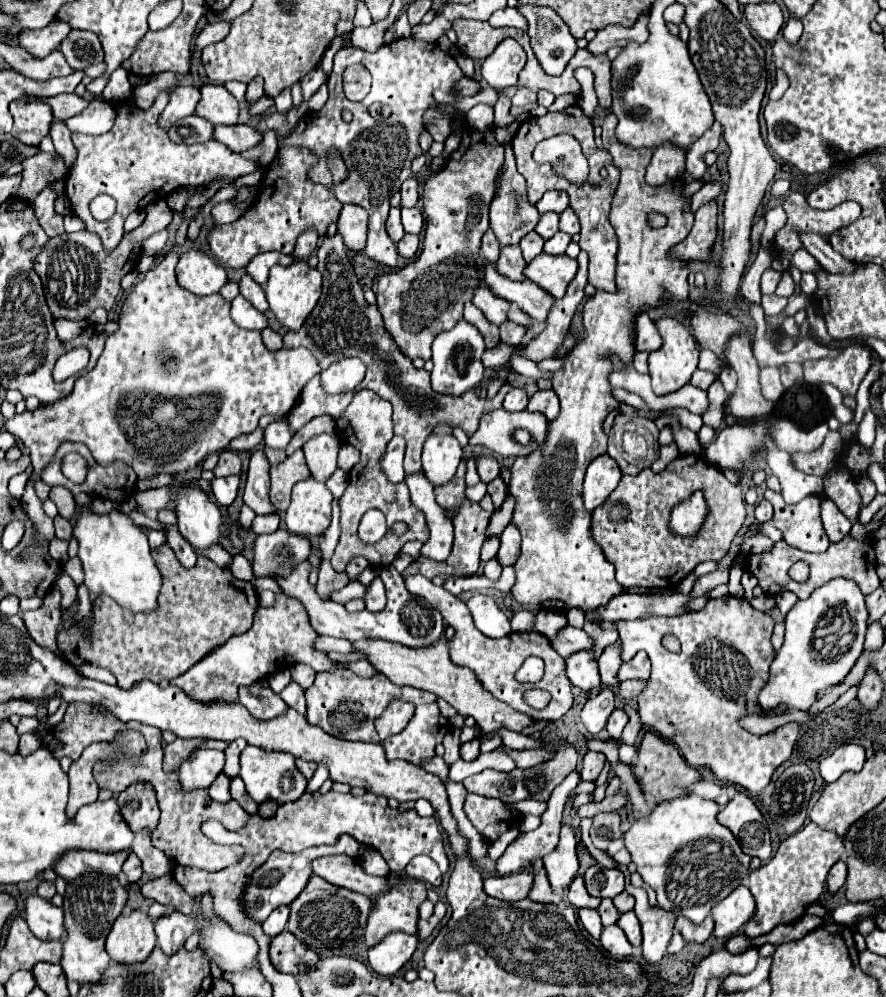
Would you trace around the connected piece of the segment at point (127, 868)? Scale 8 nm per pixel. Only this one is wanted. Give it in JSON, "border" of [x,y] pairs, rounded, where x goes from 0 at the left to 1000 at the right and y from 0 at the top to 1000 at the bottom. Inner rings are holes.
{"border":[[[148,855],[146,861],[141,863],[141,867],[139,867],[139,875],[141,875],[141,879],[143,879],[146,885],[155,885],[155,883],[159,881],[159,877],[161,877],[161,873],[159,873],[159,863],[155,861],[152,855]]]}

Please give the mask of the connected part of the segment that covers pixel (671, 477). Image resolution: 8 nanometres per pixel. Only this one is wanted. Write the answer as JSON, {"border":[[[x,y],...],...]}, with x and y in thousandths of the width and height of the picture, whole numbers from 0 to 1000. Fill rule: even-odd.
{"border":[[[775,455],[775,457],[766,457],[764,461],[760,461],[744,475],[739,475],[735,469],[723,471],[719,477],[703,475],[701,483],[687,495],[687,499],[669,512],[667,538],[681,550],[683,560],[694,568],[696,584],[701,588],[705,588],[705,590],[728,590],[728,592],[733,592],[733,590],[762,590],[775,576],[782,574],[782,570],[789,564],[796,564],[796,562],[812,564],[821,556],[823,546],[830,540],[830,536],[834,534],[839,522],[841,522],[841,504],[839,504],[836,485],[825,485],[812,469],[805,469],[802,465],[798,465],[793,455]],[[782,491],[793,491],[796,497],[798,497],[800,518],[796,522],[796,530],[791,530],[787,540],[757,538],[757,534],[753,532],[755,514],[773,497],[780,497]]]}

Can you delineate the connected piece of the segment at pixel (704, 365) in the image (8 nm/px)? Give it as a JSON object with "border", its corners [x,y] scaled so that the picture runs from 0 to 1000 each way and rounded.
{"border":[[[793,350],[790,352],[788,369],[791,371],[802,372],[810,376],[817,368],[817,362],[814,361],[806,353]]]}

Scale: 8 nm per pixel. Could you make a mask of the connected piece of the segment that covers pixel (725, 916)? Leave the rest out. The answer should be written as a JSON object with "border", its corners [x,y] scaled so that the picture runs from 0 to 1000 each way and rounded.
{"border":[[[843,889],[830,891],[818,903],[805,909],[802,919],[807,923],[805,939],[830,939],[852,917],[852,903]]]}

